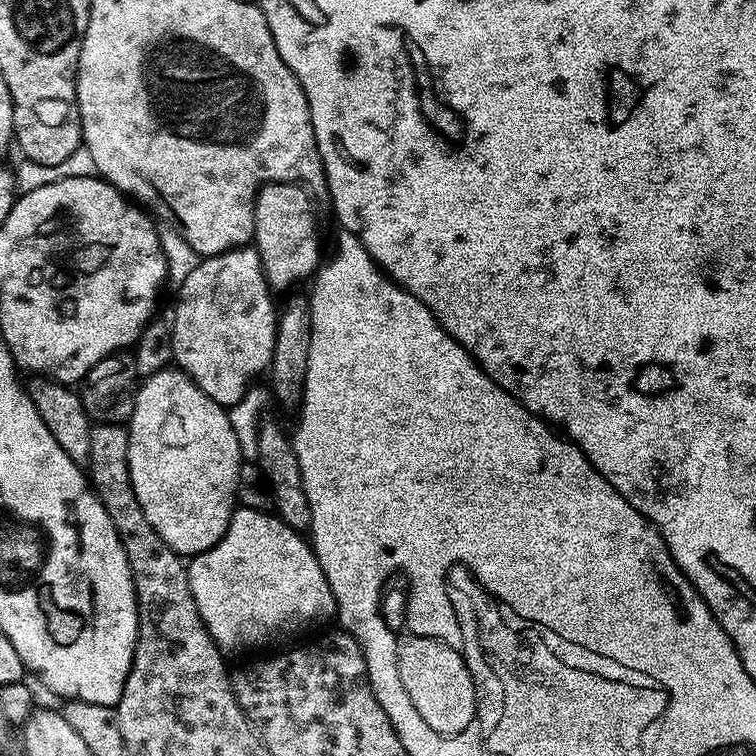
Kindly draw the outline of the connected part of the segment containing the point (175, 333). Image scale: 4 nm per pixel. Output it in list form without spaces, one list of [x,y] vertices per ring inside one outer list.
[[[255,247],[233,248],[221,256],[201,259],[198,266],[178,285],[180,297],[176,300],[176,317],[170,320],[172,333],[172,359],[179,371],[186,373],[206,394],[221,406],[238,403],[248,393],[252,380],[272,363],[276,337],[277,305],[272,305],[274,293],[269,288],[260,256]]]

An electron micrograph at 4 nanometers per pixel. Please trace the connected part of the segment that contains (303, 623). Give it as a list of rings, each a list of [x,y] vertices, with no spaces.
[[[243,506],[237,507],[233,512],[226,534],[219,542],[210,550],[199,552],[196,556],[191,557],[190,560],[190,579],[192,582],[192,591],[196,597],[196,605],[200,611],[200,617],[204,620],[204,626],[208,629],[208,633],[212,635],[212,640],[220,647],[220,651],[225,654],[231,652],[244,652],[247,648],[258,650],[261,647],[261,641],[267,639],[268,636],[275,635],[275,632],[281,631],[283,627],[294,626],[298,623],[301,628],[307,629],[312,619],[320,620],[323,616],[332,616],[336,610],[336,603],[330,593],[330,582],[326,578],[326,574],[322,570],[322,566],[316,557],[316,551],[312,548],[311,543],[307,539],[304,540],[297,529],[292,528],[281,520],[279,516],[273,514],[271,511],[265,510],[259,512],[253,508],[245,508]]]

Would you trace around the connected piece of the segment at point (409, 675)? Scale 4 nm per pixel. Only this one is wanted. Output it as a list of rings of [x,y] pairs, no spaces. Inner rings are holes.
[[[443,641],[436,644],[436,652],[402,652],[398,654],[398,670],[401,671],[402,683],[410,698],[412,708],[416,708],[422,724],[438,738],[438,742],[453,740],[472,728],[478,718],[474,708],[474,692],[466,674],[466,662],[456,658],[454,644],[448,650]]]

